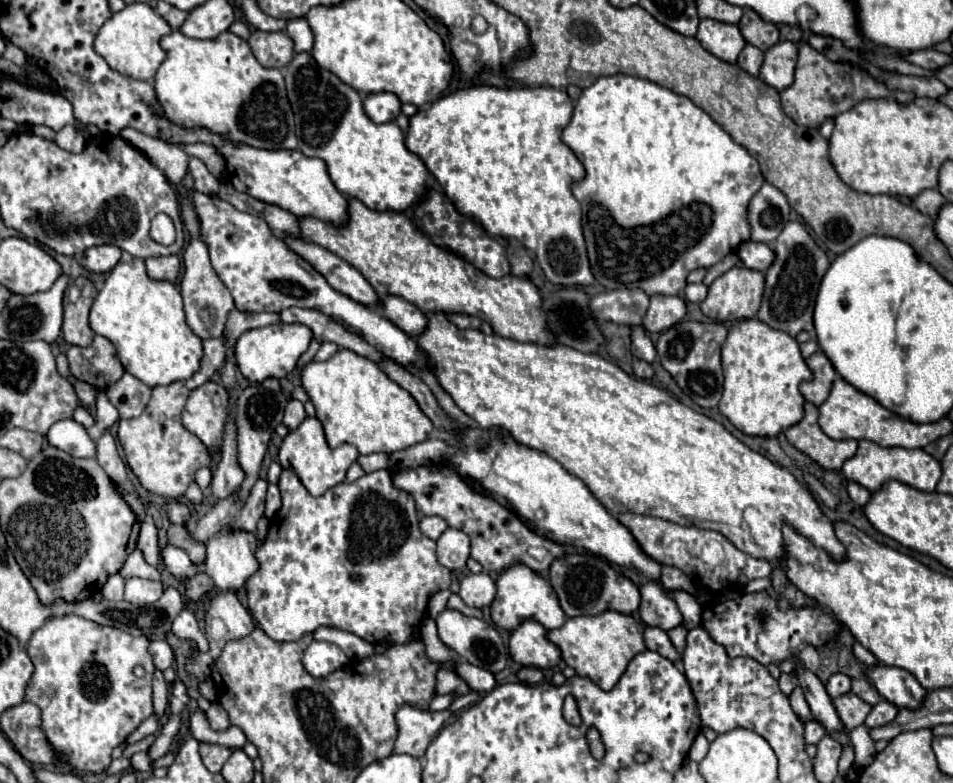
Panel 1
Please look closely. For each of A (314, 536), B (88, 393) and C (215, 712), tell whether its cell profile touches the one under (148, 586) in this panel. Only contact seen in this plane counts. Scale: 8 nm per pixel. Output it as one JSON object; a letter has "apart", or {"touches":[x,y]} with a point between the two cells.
{"A":"apart","B":"apart","C":"apart"}

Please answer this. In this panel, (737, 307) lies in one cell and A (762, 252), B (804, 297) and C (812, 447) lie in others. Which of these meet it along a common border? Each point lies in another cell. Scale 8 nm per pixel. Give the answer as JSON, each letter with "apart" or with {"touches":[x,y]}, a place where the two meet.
{"A":{"touches":[751,268]},"B":{"touches":[762,295]},"C":"apart"}

